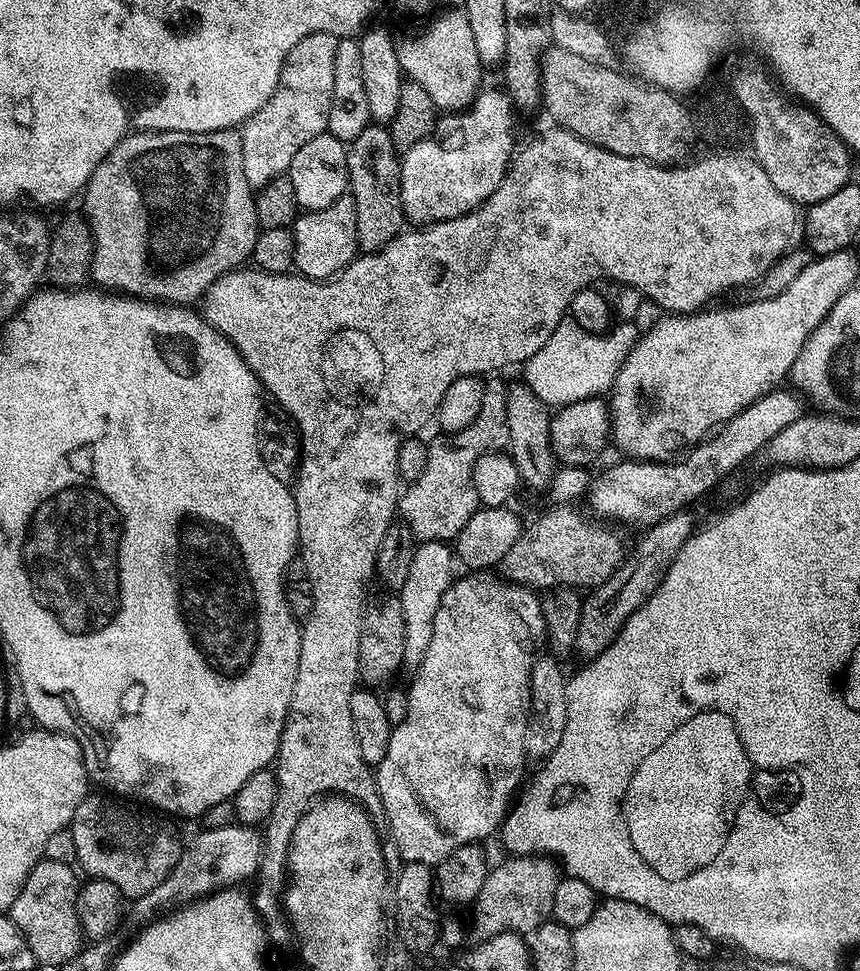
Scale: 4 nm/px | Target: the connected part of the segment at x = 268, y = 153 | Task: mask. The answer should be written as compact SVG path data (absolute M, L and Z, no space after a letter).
M312 32L302 38L280 68L276 93L244 121L240 132L242 170L246 170L246 182L253 190L285 175L290 162L294 162L294 154L310 138L328 131L330 102L334 98L334 50L338 50L338 39L328 32Z

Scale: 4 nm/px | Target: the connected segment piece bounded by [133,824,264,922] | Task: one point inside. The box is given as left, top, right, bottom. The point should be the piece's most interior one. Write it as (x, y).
(217, 858)

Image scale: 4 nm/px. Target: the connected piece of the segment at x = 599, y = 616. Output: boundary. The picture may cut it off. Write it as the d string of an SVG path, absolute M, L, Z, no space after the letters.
M681 510L670 514L662 522L651 525L648 532L640 540L640 546L625 559L619 570L608 581L599 584L597 588L587 593L581 606L581 620L578 622L575 651L581 652L584 658L594 658L600 652L605 652L614 642L614 638L622 630L624 623L658 590L662 578L666 578L666 570L678 558L678 550L686 546L691 538L692 525L691 511Z

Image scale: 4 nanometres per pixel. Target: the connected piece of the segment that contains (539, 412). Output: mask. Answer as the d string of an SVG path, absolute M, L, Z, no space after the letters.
M511 385L507 394L506 420L508 434L508 454L512 457L521 483L534 490L549 489L555 480L558 471L558 461L552 446L552 425L549 407L538 399L527 385Z

